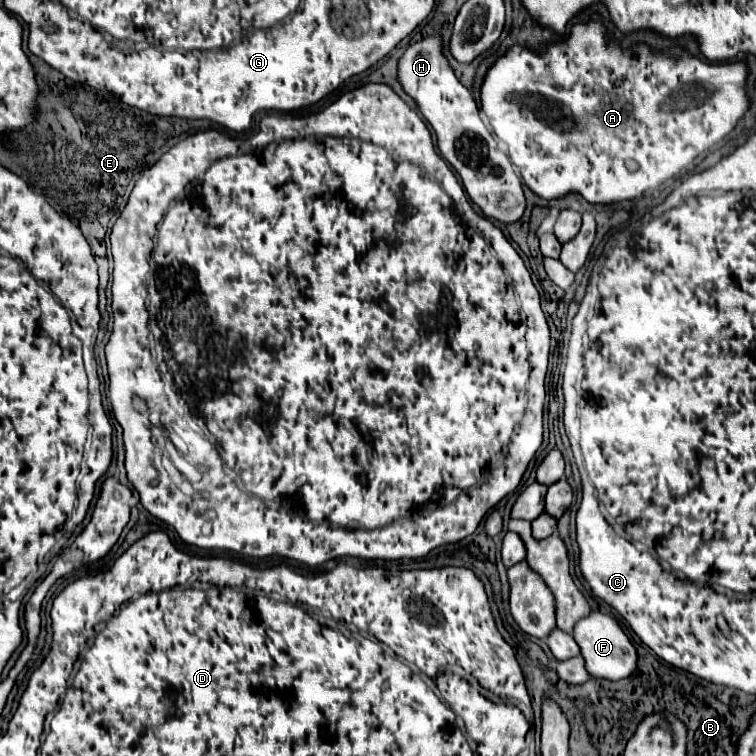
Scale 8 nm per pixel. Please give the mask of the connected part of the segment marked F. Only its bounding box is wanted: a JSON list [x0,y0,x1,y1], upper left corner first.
[572,611,638,681]

